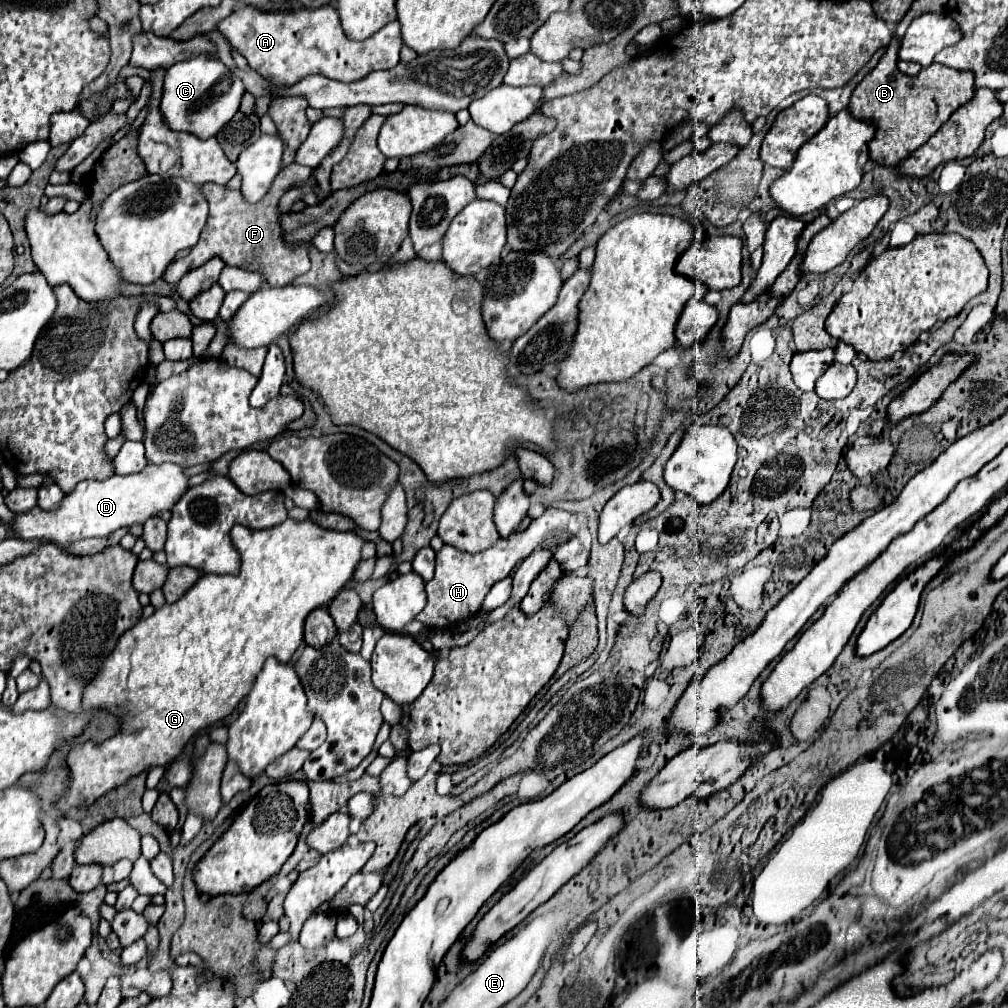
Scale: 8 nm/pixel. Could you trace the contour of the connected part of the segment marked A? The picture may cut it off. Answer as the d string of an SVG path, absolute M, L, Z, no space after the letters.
M331 5L289 13L241 7L219 23L219 31L247 59L249 67L275 85L293 85L301 77L315 73L351 83L377 69L393 69L399 63L399 49L403 45L399 27L399 21L391 21L369 39L351 41L341 29L337 9Z

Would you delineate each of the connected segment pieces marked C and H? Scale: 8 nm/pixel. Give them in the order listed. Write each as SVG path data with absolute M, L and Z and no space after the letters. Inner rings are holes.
M199 55L167 69L161 113L173 131L187 131L199 139L209 139L239 111L243 93L245 85L231 69L209 55Z
M549 507L549 509L545 509L545 513L541 517L533 519L525 531L511 533L507 539L499 537L493 547L489 547L481 553L467 553L467 551L459 551L451 545L445 545L437 553L435 577L425 585L427 605L415 617L415 621L419 621L425 627L431 627L431 629L447 629L447 631L455 629L459 623L467 621L469 617L473 617L481 609L483 599L489 593L489 589L497 581L505 579L511 573L511 569L515 567L515 563L529 557L529 553L537 545L541 545L541 543L563 543L565 539L575 537L581 527L587 527L587 519L583 515L573 515L573 513ZM555 529L559 529L559 535L547 539L547 535Z

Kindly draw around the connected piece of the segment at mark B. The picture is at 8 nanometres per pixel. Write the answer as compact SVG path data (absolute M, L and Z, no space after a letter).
M887 49L877 67L855 87L847 109L859 121L875 125L875 135L867 143L869 159L879 165L895 167L909 157L909 153L921 147L959 105L965 105L965 101L973 97L973 89L973 73L957 71L939 63L909 77L897 67L897 49Z

